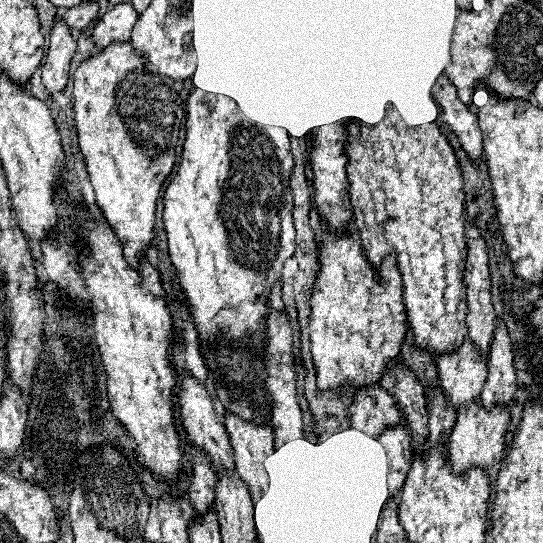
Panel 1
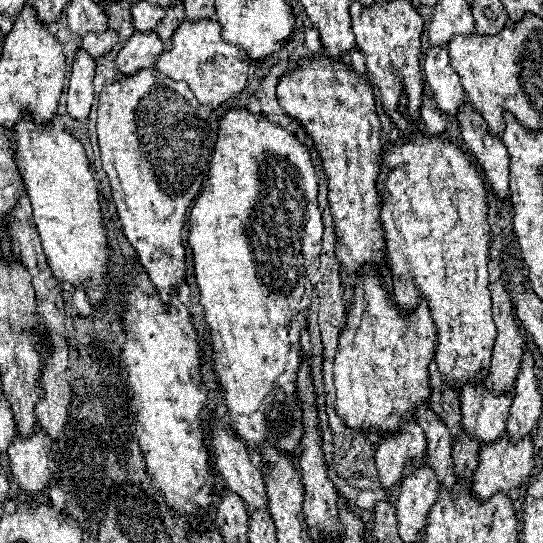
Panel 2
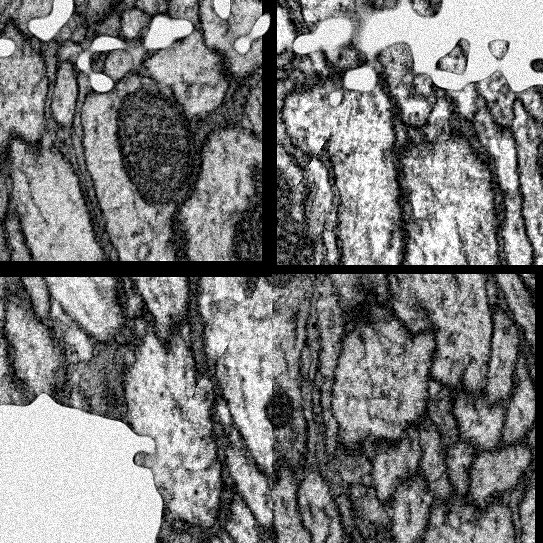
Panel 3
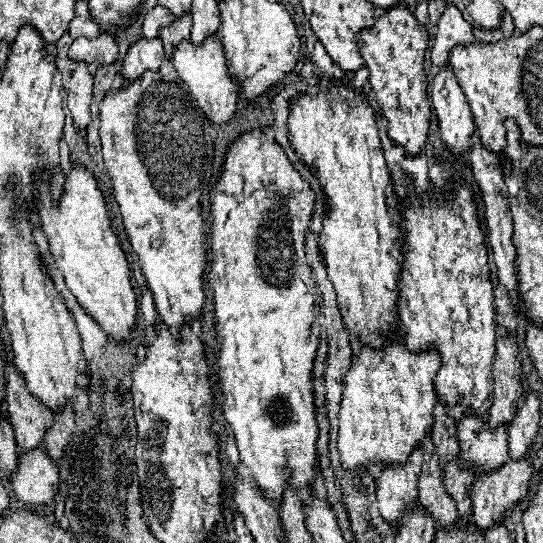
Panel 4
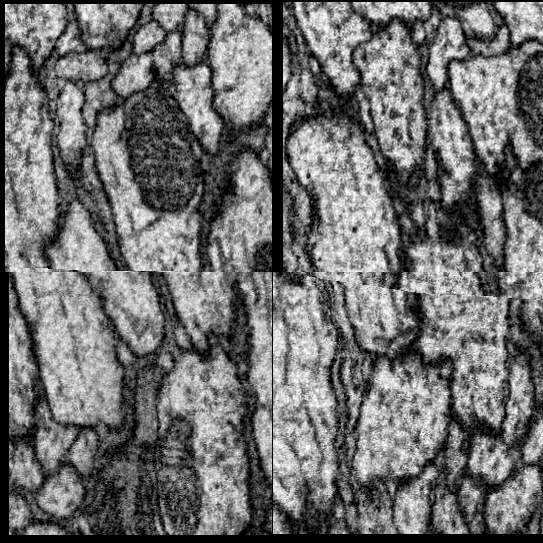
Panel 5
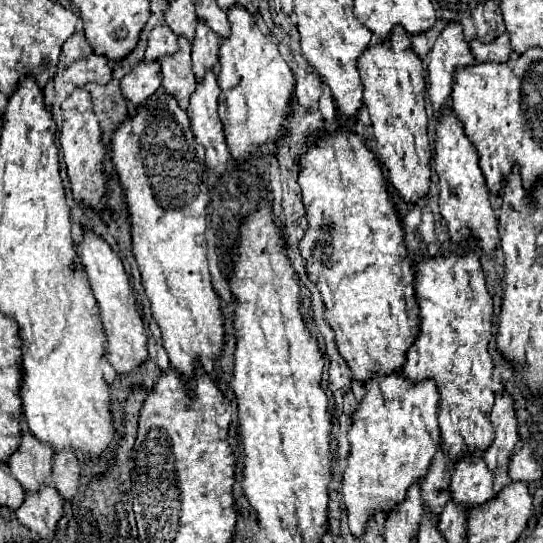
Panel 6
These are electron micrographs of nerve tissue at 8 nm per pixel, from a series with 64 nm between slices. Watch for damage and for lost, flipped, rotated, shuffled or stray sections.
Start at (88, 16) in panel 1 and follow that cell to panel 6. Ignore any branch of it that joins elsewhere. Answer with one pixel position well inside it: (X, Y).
(96, 69)

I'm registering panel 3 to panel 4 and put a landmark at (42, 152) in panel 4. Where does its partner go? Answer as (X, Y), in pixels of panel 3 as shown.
(25, 161)

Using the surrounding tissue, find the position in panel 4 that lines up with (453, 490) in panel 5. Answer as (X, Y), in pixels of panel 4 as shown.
(438, 492)

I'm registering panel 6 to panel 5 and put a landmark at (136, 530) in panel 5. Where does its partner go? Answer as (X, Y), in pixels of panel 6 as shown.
(114, 537)

